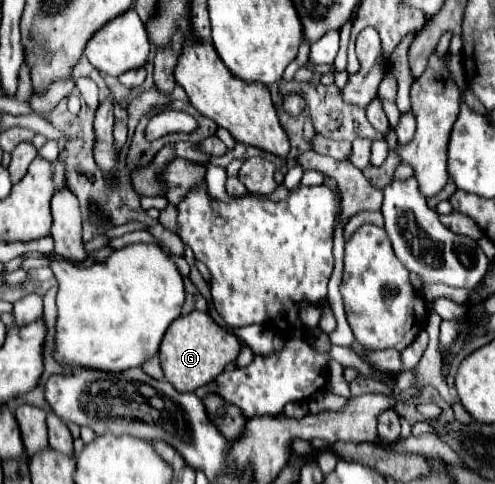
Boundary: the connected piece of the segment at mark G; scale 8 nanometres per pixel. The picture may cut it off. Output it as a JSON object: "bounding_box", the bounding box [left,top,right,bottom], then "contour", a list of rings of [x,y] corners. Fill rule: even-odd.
{"bounding_box":[159,312,241,392],"contour":[[[191,312],[187,316],[179,316],[163,336],[159,360],[165,372],[165,378],[175,386],[179,392],[193,392],[195,388],[213,382],[227,364],[235,362],[239,356],[241,344],[239,340],[223,330],[207,312]]]}

